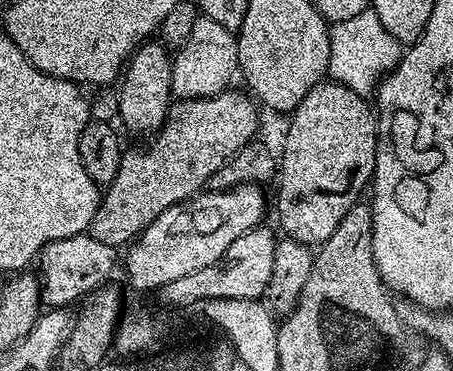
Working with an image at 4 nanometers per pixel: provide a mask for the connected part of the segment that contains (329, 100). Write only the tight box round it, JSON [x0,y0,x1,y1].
[278,80,378,248]

